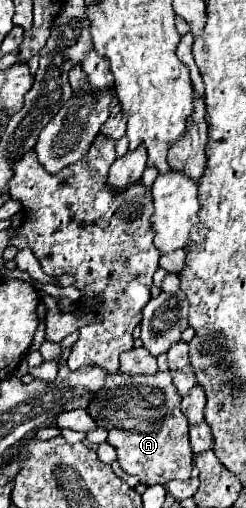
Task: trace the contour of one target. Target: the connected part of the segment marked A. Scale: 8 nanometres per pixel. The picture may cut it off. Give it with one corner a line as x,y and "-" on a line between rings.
168,371
140,377
110,373
104,389
96,393
86,411
108,431
108,443
116,447
120,467
138,475
140,483
166,485
172,479
190,479
194,457
188,441
188,419
180,411
180,395

